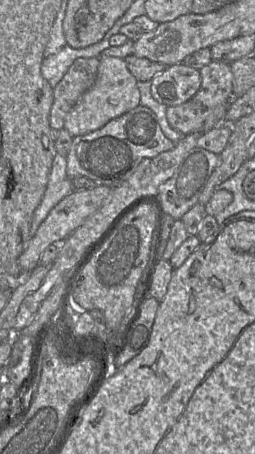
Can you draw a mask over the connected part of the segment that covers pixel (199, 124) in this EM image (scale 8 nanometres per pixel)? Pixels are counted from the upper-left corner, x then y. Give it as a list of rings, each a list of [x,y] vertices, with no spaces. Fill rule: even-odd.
[[[212,61],[200,69],[201,86],[188,101],[167,107],[170,126],[182,135],[203,133],[208,116],[233,98],[233,74],[231,65]]]

